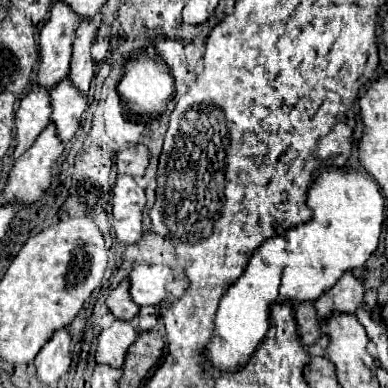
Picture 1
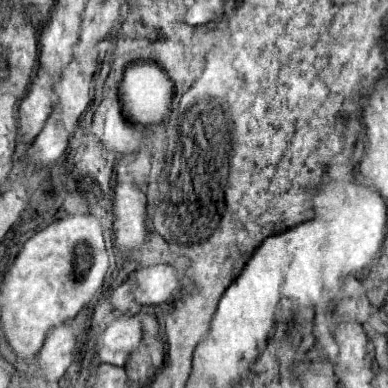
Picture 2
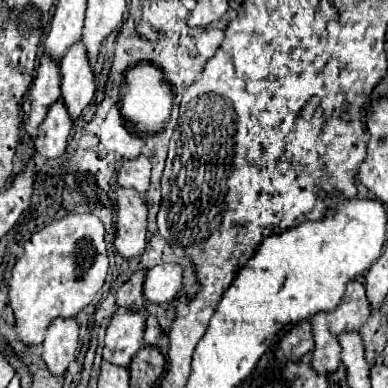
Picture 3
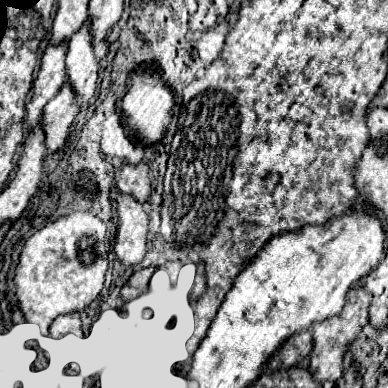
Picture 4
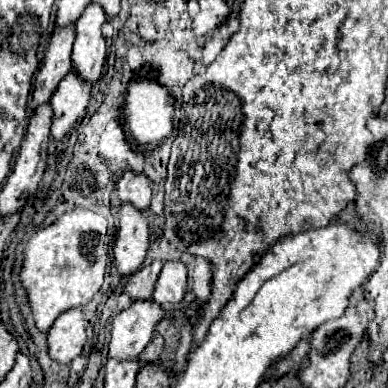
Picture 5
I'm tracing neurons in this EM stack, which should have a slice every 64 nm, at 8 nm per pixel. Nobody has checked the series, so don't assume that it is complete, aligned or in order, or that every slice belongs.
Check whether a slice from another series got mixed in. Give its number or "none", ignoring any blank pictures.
none

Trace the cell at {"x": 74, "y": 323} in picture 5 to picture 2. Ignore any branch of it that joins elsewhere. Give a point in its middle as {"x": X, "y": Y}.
{"x": 56, "y": 355}

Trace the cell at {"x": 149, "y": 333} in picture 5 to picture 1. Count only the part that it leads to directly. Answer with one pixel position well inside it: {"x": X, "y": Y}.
{"x": 113, "y": 342}

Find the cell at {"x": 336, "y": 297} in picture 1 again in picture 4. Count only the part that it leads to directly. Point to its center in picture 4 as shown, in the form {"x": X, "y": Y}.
{"x": 332, "y": 336}

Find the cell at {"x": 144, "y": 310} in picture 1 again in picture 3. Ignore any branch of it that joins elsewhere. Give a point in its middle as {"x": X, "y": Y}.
{"x": 152, "y": 334}

